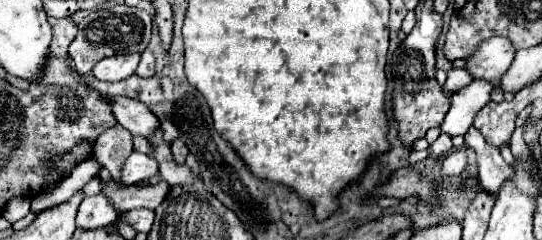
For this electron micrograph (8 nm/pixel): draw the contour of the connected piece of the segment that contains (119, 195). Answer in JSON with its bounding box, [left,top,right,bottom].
[99,167,171,211]

